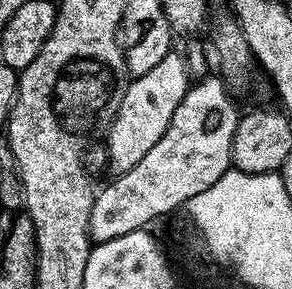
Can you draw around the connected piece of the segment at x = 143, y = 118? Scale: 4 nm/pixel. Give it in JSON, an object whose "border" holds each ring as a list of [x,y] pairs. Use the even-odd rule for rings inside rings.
{"border":[[[177,51],[169,52],[151,72],[133,79],[129,92],[118,102],[117,117],[108,129],[106,148],[107,165],[114,176],[133,169],[143,156],[163,137],[168,125],[191,85],[191,76],[184,56]]]}

